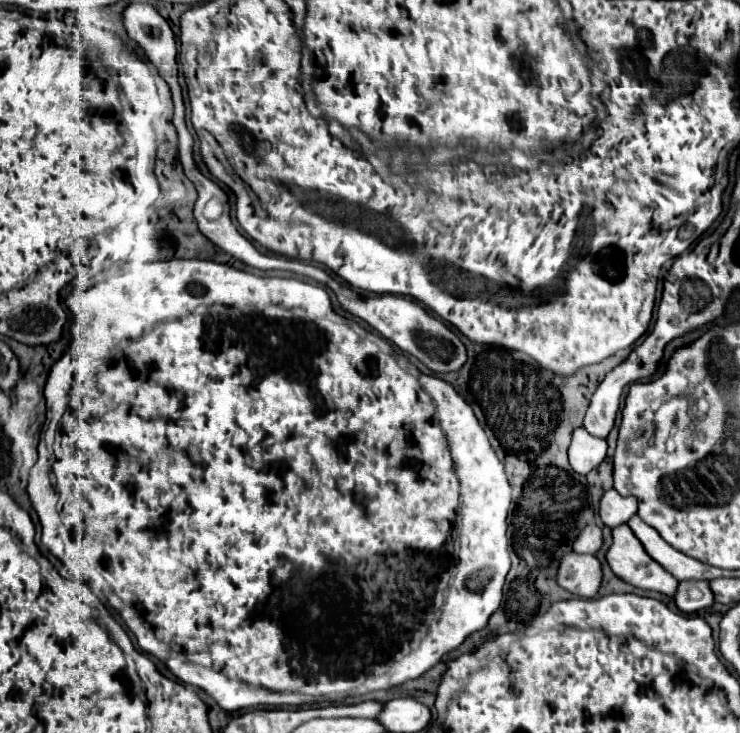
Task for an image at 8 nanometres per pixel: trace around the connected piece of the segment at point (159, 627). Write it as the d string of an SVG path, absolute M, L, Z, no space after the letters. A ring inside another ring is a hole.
M168 260L144 264L120 276L108 276L88 290L70 290L66 306L74 316L70 328L72 342L50 369L44 396L58 396L62 392L60 388L52 390L52 386L70 386L66 412L72 414L74 426L72 420L60 420L52 448L56 460L51 462L51 475L50 472L32 472L27 485L32 508L42 524L37 557L40 572L42 576L56 574L66 580L85 582L98 598L99 590L112 590L108 600L111 598L111 606L112 603L116 606L120 598L124 606L121 619L136 634L140 648L164 662L178 680L202 688L226 712L280 704L314 703L317 707L318 703L318 707L322 707L348 696L388 690L422 676L436 666L444 654L456 650L466 636L482 630L488 618L498 610L504 578L510 570L506 538L510 484L502 462L496 458L470 404L450 382L420 374L419 369L403 354L398 354L386 339L340 316L333 310L324 288L294 278L260 278L210 260ZM136 542L144 542L142 552L136 552Z

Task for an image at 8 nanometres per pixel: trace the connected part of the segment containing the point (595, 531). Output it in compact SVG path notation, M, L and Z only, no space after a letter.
M588 524L572 542L572 548L580 554L596 554L602 546L602 530L596 524Z

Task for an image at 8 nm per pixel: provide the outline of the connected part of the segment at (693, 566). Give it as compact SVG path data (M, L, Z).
M636 514L628 520L628 526L638 536L642 546L650 554L650 558L654 558L662 568L666 568L676 580L714 580L714 578L722 578L722 574L724 574L724 572L720 572L722 568L714 568L710 564L704 564L696 558L690 558L690 556L678 552L668 542L664 542L662 536L654 528L650 528L646 522L642 522Z

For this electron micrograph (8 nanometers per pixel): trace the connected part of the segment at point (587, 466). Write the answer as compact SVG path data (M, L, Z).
M584 428L574 430L572 444L568 450L572 470L586 476L590 470L594 470L604 460L606 448L608 448L606 440L588 434Z

